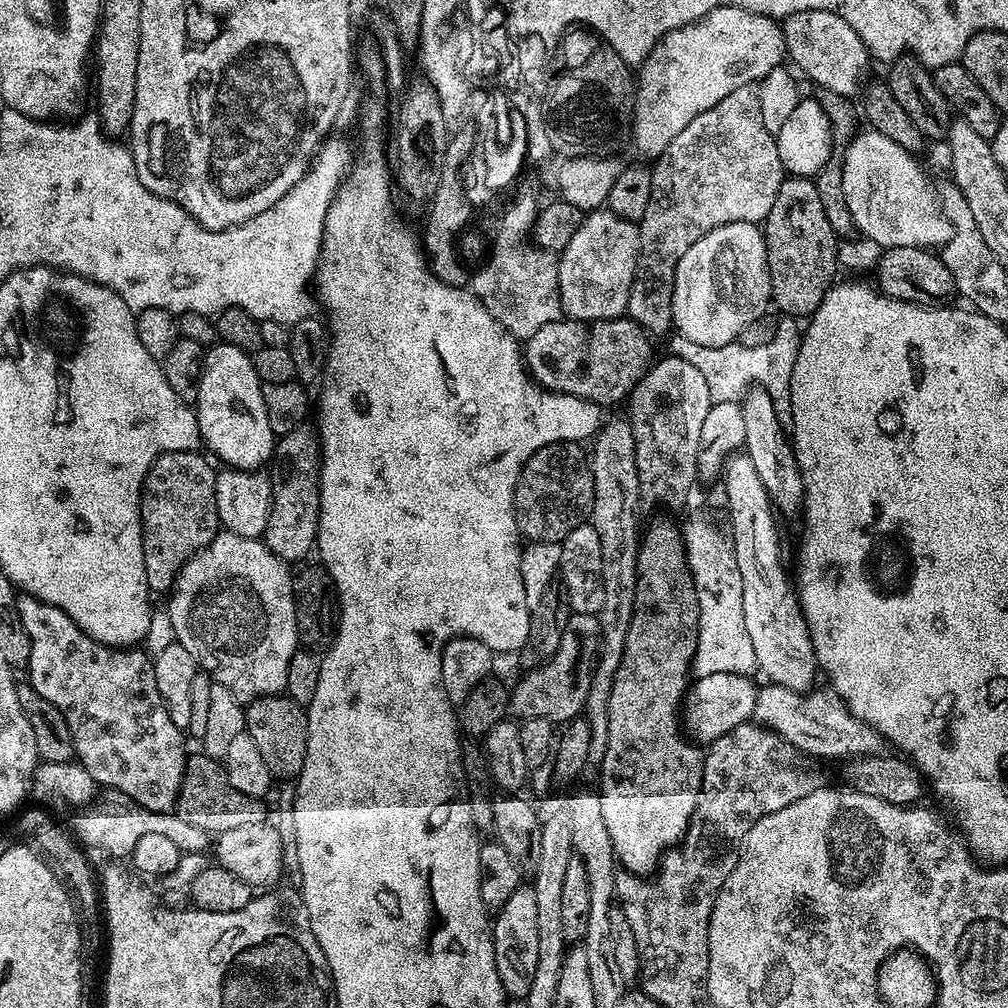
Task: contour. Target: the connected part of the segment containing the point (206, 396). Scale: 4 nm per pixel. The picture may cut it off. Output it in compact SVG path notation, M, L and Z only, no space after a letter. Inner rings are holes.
M223 342L211 345L204 357L204 373L194 407L203 447L208 447L221 465L254 472L273 459L278 437L271 432L261 382L249 353Z

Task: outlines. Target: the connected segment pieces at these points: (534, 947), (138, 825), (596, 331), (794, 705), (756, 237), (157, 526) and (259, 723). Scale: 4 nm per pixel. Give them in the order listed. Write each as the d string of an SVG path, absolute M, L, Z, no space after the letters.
M521 886L518 890L514 890L514 894L510 894L510 899L506 901L506 906L502 906L499 912L495 913L492 924L492 941L494 942L498 978L502 978L505 993L509 997L527 998L530 994L530 985L534 983L534 970L538 967L538 905L531 886Z
M109 791L105 796L108 797L104 801L101 799L91 806L85 807L81 811L84 813L76 820L74 832L79 843L85 849L97 848L98 851L105 852L108 858L128 858L131 857L134 846L138 846L139 840L146 834L159 834L171 838L182 854L185 852L207 853L209 851L210 833L202 830L199 826L193 826L191 822L178 818L175 811L146 810L139 804L135 804L130 797L123 796L121 792Z
M561 318L542 326L538 334L534 334L522 344L522 359L529 376L550 392L561 392L570 396L581 396L601 406L616 404L620 399L631 397L636 389L636 383L648 371L653 363L652 344L649 333L631 318L617 318L614 320L570 320Z
M769 682L764 686L765 688L761 687L758 691L751 719L761 728L768 728L779 734L805 756L819 758L821 761L844 762L849 758L870 756L881 751L881 736L869 724L859 720L831 687L816 686L809 691L795 692L786 686Z
M730 222L710 230L682 258L676 267L676 292L672 295L674 309L674 328L682 337L696 342L700 346L722 347L739 341L742 326L755 316L765 315L772 304L772 287L764 233L750 222Z
M196 450L162 454L150 466L140 490L144 569L146 582L153 593L171 593L184 563L221 531L214 490L217 469L211 468L200 454Z
M286 694L279 696L259 696L244 709L244 726L254 738L254 743L262 753L266 766L270 766L273 777L295 781L306 762L308 745L308 713L305 705L294 702Z

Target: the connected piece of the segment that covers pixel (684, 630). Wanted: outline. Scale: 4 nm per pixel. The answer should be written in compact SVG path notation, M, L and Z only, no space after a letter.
M656 520L642 532L640 553L636 556L636 612L630 618L630 630L626 634L626 646L622 654L622 662L614 674L614 682L608 699L608 737L602 762L598 766L600 772L600 792L598 791L598 806L602 810L602 819L606 821L606 830L610 834L610 842L616 851L619 867L635 876L651 877L659 869L660 857L679 845L684 839L690 818L694 814L694 806L698 802L700 783L704 773L704 762L699 747L682 731L682 705L685 693L690 687L690 669L695 656L695 644L698 638L699 612L696 601L696 590L692 584L692 576L688 572L687 555L684 552L684 542L681 529L668 520Z

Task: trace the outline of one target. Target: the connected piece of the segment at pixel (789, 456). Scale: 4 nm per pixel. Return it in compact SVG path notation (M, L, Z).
M752 390L743 397L740 404L743 415L745 440L743 451L747 452L750 462L754 462L762 486L766 486L768 499L773 509L781 517L801 515L804 506L804 483L792 441L779 424L778 414L772 405L772 397L764 390Z

